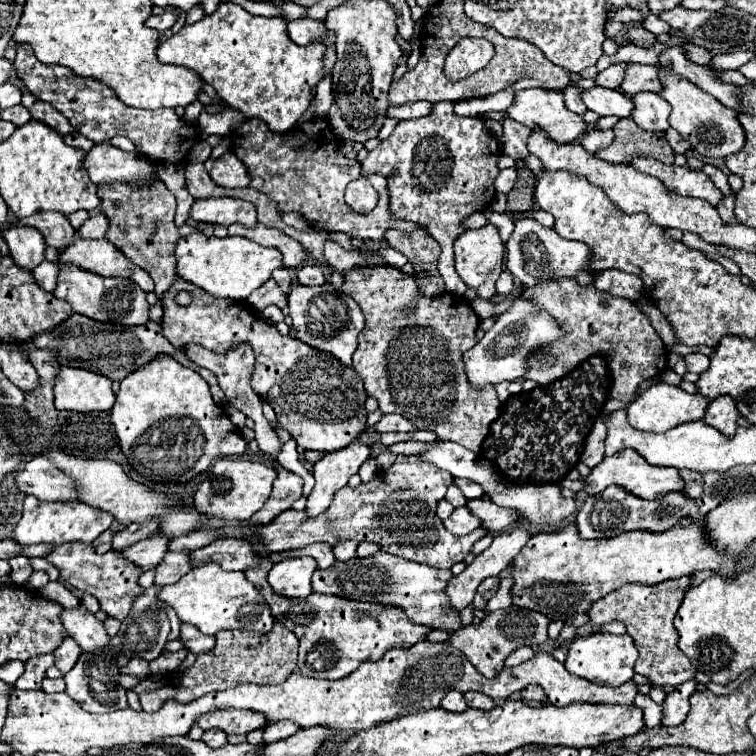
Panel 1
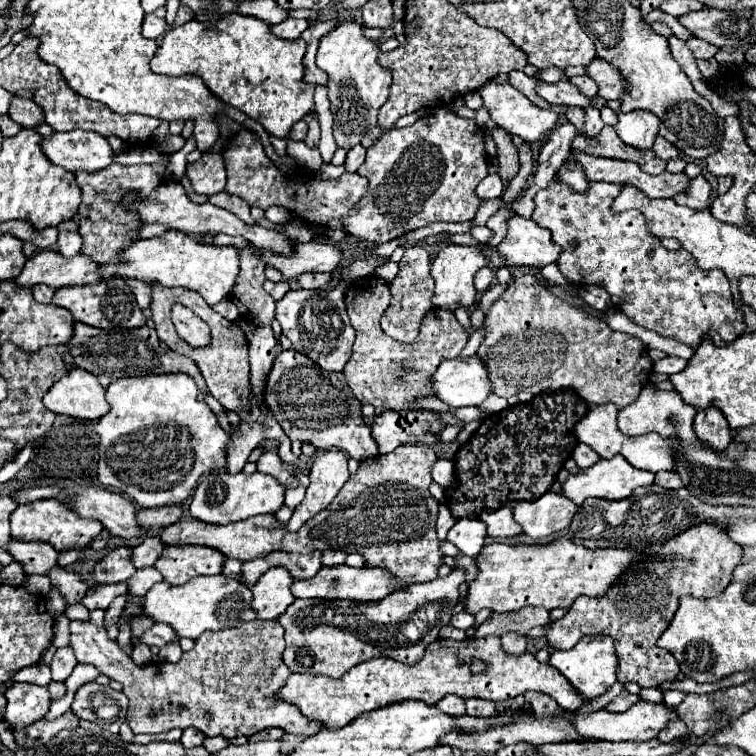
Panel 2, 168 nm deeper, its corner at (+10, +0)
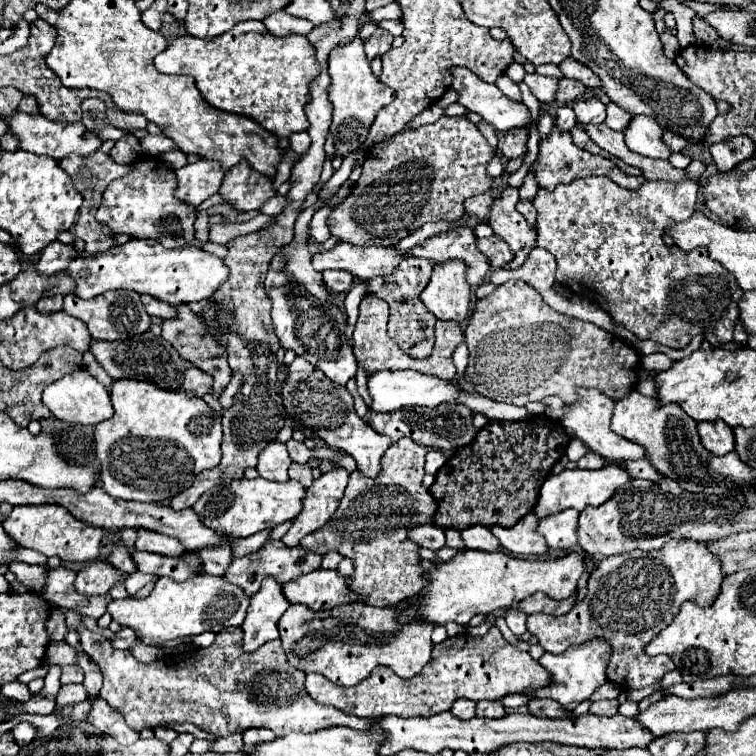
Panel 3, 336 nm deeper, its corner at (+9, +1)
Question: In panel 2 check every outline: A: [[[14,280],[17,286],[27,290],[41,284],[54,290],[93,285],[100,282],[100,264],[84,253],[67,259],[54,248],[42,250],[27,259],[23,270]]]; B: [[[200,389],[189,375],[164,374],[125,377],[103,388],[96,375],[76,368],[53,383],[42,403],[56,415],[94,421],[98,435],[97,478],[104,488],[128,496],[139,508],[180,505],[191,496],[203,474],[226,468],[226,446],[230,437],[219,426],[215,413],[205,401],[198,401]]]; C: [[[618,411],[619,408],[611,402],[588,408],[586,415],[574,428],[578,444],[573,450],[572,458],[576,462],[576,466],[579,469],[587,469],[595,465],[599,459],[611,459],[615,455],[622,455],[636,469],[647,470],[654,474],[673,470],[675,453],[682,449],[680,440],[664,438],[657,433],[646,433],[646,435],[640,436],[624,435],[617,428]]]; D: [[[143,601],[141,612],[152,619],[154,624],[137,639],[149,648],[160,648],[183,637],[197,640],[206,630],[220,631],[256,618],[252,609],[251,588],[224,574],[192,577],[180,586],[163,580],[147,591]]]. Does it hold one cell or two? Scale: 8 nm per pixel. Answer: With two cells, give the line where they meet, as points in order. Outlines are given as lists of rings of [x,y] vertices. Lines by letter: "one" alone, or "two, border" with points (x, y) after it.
A: one
B: two, border (106, 388), (105, 399), (109, 409), (96, 420)
C: two, border (578, 442), (588, 444), (602, 458)
D: two, border (154, 622), (166, 623), (180, 637)

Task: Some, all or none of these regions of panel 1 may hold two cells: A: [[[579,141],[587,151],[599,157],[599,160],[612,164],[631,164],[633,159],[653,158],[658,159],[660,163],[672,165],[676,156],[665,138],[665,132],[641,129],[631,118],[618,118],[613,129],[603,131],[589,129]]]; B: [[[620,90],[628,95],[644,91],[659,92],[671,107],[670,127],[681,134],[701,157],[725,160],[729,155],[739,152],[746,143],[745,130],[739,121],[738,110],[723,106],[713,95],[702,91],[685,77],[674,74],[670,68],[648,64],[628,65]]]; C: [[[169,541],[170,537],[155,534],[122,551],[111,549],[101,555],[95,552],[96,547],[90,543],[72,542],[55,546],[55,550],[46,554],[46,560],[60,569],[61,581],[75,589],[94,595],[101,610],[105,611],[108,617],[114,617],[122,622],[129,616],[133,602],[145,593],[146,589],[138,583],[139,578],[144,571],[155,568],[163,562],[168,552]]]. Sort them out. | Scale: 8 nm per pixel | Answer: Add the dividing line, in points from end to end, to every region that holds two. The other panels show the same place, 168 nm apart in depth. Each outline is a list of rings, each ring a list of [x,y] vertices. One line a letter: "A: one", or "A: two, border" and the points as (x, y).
A: two, border (613, 129), (614, 138), (610, 144), (605, 149), (593, 153)
B: two, border (660, 66), (658, 74), (659, 81), (662, 84), (660, 92)
C: two, border (121, 551), (126, 558), (140, 567), (143, 572)

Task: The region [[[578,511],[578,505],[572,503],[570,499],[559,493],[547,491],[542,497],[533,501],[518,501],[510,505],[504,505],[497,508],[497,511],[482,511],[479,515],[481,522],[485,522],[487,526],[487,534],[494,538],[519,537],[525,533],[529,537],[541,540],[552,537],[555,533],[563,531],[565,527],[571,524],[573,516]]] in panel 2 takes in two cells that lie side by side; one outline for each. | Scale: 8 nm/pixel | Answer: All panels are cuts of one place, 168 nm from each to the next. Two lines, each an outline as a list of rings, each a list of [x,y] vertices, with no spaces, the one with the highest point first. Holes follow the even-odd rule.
[[[547,491],[537,500],[511,503],[510,507],[525,535],[539,543],[568,527],[578,511],[578,505],[553,491]]]
[[[510,505],[497,508],[497,511],[482,511],[479,515],[481,522],[487,526],[487,534],[494,538],[519,537],[523,530],[515,521]]]

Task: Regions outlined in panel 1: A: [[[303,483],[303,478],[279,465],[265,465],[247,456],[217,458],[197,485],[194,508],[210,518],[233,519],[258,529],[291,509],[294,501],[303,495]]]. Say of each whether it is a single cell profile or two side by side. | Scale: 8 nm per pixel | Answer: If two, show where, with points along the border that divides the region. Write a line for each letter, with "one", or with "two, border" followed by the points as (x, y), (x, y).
A: two, border (275, 465), (277, 475), (272, 482), (269, 497), (259, 510), (243, 522)

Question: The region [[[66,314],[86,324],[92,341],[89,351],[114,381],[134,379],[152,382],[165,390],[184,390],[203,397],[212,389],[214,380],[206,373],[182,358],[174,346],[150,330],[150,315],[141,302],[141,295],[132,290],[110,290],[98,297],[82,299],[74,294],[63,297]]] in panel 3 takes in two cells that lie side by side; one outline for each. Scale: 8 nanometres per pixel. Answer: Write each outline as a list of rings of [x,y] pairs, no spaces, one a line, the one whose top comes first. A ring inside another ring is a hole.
[[[110,290],[90,299],[82,299],[74,294],[67,294],[63,297],[62,310],[86,324],[93,340],[128,339],[146,332],[151,325],[151,316],[146,313],[144,305],[142,305],[141,295],[132,290]]]
[[[150,329],[128,339],[113,341],[93,340],[89,351],[102,368],[114,381],[120,379],[134,379],[152,382],[165,390],[184,390],[195,396],[203,397],[212,389],[214,380],[210,373],[206,373],[182,358],[174,346],[161,336],[154,336]]]

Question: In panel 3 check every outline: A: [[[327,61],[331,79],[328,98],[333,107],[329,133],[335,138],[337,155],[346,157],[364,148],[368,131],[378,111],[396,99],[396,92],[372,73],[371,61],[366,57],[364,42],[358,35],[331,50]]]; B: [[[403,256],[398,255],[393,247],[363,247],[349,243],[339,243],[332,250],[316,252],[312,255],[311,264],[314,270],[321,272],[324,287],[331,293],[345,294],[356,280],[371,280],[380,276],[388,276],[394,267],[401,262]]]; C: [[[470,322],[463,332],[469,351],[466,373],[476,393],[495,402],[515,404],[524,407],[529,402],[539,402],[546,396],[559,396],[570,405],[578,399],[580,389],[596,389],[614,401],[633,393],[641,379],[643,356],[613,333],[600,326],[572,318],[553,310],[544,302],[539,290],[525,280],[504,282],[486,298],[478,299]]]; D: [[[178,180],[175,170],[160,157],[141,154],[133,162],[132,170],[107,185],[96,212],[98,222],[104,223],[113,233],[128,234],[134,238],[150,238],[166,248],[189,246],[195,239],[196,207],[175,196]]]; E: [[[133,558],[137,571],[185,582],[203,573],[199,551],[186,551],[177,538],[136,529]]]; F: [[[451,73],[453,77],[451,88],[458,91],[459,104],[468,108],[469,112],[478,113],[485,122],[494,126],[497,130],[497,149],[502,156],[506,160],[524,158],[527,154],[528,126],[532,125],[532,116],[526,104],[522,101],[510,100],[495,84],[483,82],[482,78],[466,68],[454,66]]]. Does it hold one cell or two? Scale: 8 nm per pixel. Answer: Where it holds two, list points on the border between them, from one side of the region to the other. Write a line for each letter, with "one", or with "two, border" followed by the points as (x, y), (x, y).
A: one
B: two, border (321, 272), (326, 269), (344, 269), (356, 279)
C: one
D: one
E: two, border (134, 548), (174, 556), (187, 552)
F: two, border (528, 129), (515, 128), (497, 132)

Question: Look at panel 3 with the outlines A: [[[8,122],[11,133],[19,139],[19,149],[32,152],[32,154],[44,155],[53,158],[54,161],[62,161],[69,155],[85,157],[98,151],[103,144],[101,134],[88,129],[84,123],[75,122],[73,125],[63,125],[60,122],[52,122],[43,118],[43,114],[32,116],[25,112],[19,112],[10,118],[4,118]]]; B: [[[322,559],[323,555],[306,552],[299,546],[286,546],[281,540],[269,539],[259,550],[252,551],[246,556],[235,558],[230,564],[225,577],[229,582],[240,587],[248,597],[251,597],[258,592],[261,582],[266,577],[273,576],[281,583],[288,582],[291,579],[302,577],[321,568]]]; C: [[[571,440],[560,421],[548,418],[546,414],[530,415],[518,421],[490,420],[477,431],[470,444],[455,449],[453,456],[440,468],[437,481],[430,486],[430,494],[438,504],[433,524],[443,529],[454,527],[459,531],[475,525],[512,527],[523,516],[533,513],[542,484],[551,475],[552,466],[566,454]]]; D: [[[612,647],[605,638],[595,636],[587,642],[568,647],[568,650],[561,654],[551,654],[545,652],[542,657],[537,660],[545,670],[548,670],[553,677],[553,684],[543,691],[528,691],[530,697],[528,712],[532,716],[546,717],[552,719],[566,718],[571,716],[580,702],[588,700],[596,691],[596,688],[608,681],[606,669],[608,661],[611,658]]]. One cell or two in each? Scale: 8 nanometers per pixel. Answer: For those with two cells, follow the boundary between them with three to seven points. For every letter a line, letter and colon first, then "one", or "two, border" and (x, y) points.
A: one
B: one
C: one
D: two, border (530, 698), (532, 696), (551, 698), (570, 711)

